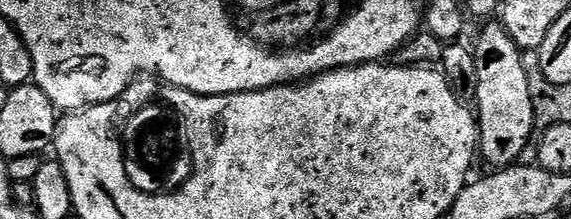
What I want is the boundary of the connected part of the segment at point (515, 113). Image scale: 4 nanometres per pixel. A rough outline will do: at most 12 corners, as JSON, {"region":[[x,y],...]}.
{"region":[[502,22],[473,43],[477,151],[500,169],[536,134],[523,52]]}

